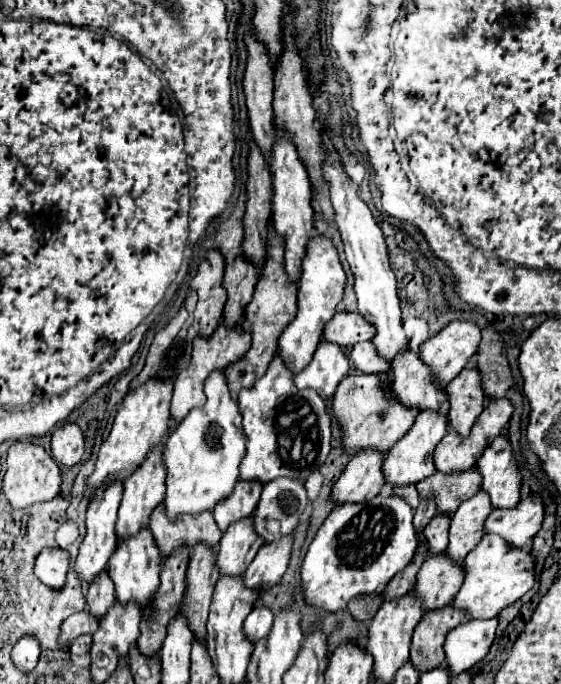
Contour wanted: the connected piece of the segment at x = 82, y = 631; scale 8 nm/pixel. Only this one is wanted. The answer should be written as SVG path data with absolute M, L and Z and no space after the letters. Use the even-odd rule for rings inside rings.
M80 611L80 613L74 613L70 615L64 623L62 623L62 629L60 629L60 635L58 635L58 647L60 651L68 651L72 641L80 635L86 635L86 633L96 633L98 629L98 623L96 619L92 619L92 615L88 615L86 611Z

